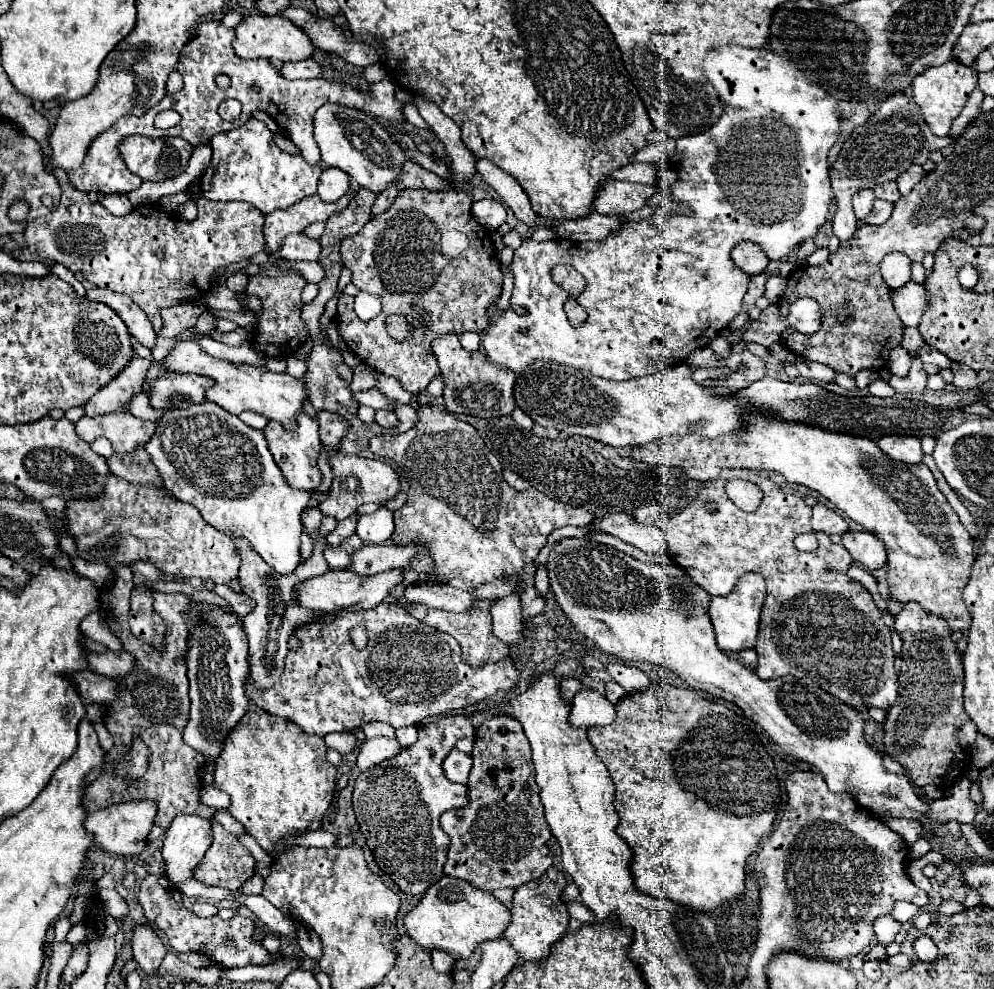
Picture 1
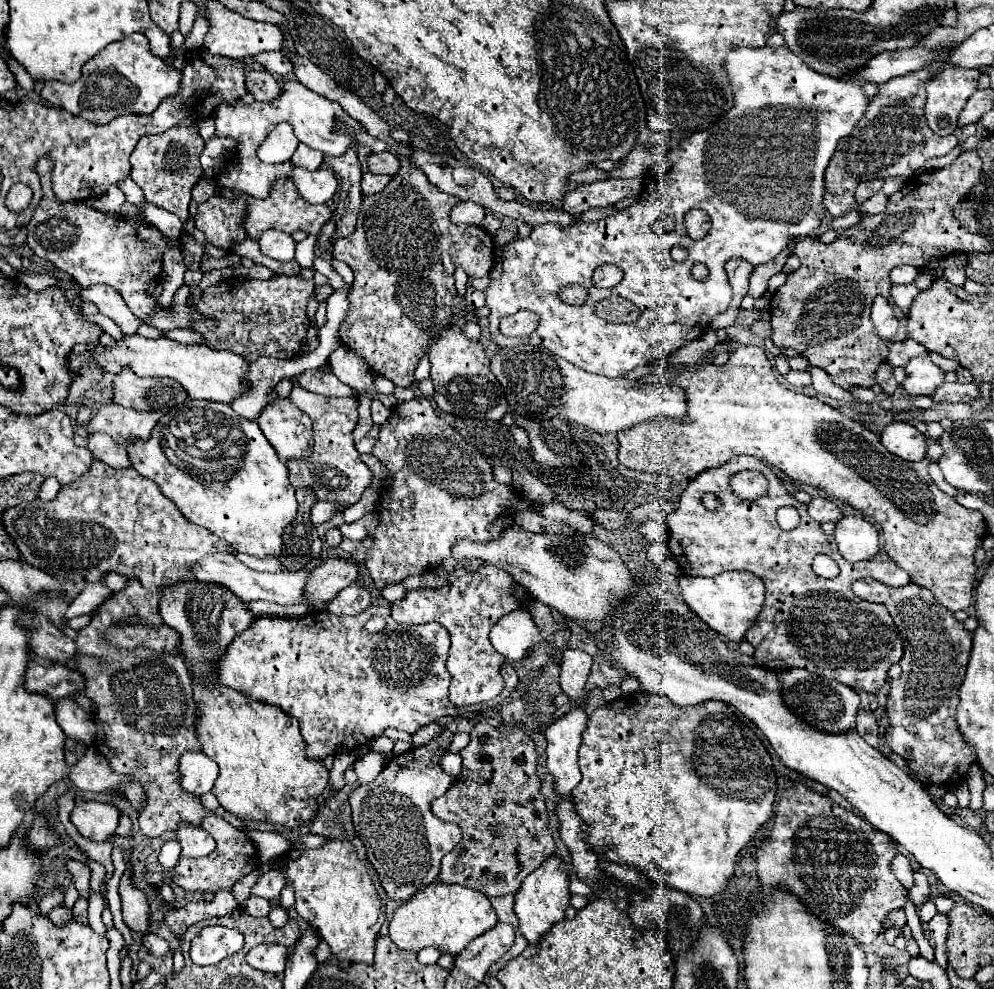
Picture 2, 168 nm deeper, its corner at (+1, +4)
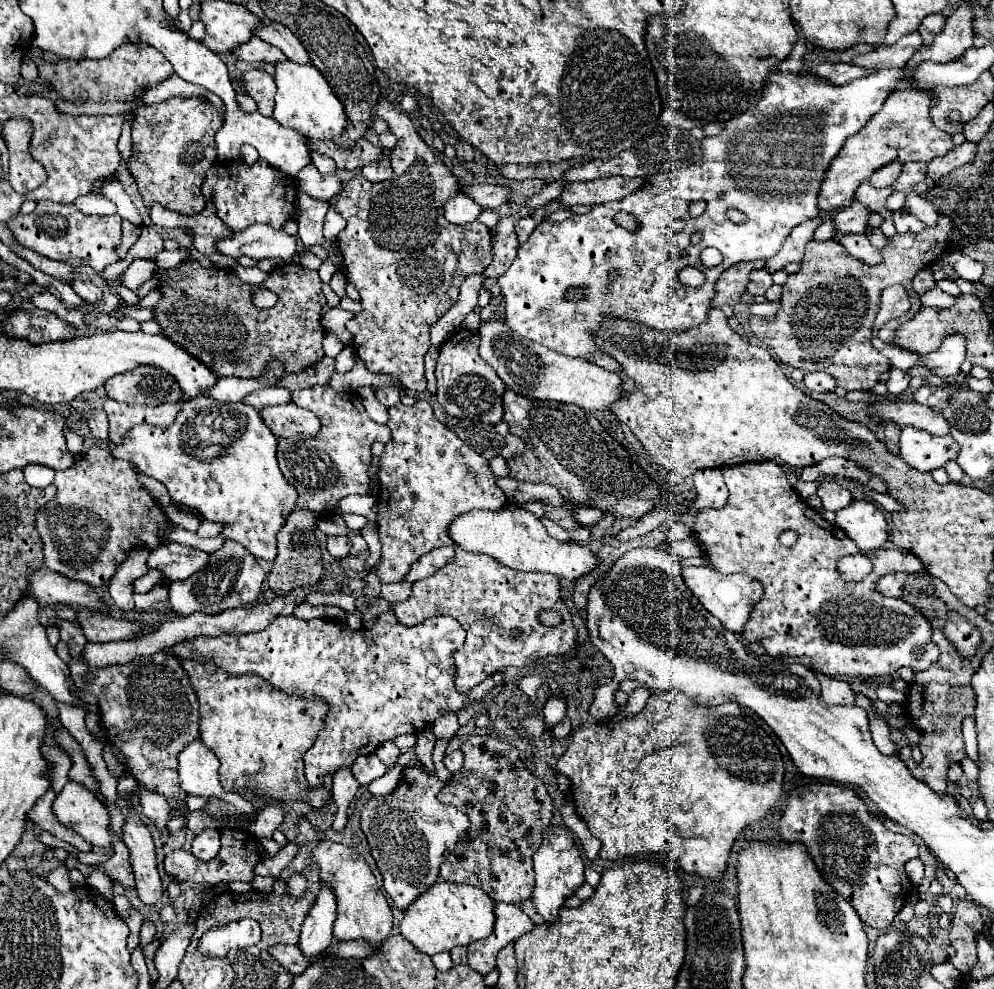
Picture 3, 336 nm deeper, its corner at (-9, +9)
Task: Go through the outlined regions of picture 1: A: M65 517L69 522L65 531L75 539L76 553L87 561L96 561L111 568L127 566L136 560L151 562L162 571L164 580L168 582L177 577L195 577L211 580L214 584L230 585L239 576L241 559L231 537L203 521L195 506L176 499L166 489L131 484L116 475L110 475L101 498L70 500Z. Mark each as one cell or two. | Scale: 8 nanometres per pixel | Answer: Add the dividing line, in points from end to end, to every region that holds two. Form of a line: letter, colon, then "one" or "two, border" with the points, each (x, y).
A: one

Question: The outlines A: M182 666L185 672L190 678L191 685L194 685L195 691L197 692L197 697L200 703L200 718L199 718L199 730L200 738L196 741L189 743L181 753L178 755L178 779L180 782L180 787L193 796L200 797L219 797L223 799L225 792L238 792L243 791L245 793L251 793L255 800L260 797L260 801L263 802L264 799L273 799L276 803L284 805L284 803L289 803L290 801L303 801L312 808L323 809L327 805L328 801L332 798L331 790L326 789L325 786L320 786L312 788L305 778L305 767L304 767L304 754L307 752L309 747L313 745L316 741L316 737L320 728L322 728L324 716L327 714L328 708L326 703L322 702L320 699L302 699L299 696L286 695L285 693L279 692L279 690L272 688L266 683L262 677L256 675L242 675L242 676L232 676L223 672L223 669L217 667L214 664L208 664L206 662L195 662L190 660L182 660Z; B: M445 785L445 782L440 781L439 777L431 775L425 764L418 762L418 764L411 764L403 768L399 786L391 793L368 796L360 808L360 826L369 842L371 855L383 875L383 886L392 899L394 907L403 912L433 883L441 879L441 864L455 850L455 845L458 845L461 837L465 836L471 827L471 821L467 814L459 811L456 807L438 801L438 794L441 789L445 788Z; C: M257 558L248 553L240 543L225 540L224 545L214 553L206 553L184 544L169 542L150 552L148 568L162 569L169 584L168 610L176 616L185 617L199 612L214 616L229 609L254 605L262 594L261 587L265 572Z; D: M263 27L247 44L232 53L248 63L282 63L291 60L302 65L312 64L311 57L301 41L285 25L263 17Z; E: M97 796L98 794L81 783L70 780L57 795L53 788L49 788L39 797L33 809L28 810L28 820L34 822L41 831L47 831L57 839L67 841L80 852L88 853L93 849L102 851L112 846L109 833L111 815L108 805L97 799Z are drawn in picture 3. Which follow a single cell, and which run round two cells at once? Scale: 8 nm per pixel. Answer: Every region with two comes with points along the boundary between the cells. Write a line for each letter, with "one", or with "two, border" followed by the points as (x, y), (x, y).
A: two, border (200, 738), (220, 763), (218, 779), (220, 785), (226, 791)
B: one
C: two, border (210, 553), (209, 562), (202, 569), (180, 580), (176, 579), (168, 582)
D: two, border (257, 34), (265, 41), (274, 44), (288, 59)
E: two, border (56, 795), (52, 802), (54, 816), (61, 823), (72, 828), (93, 848)

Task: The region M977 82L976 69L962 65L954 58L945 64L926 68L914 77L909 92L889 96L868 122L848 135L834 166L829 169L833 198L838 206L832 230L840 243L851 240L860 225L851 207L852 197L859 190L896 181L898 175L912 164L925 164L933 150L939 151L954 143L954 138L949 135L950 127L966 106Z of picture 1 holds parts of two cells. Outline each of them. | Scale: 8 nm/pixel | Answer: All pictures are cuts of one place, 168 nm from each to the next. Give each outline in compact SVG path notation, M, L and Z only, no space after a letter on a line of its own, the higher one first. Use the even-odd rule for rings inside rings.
M954 58L945 64L929 67L917 74L910 87L912 101L922 112L926 125L936 136L946 137L950 133L952 123L962 112L971 92L977 87L978 73L972 66L962 65L962 62Z
M910 92L889 96L877 109L868 122L856 127L848 135L834 166L829 169L833 198L838 206L832 220L832 230L840 243L851 240L860 225L851 207L852 197L859 190L872 188L882 182L896 181L898 175L912 164L925 164L933 150L939 151L954 143L950 135L940 137L930 131Z

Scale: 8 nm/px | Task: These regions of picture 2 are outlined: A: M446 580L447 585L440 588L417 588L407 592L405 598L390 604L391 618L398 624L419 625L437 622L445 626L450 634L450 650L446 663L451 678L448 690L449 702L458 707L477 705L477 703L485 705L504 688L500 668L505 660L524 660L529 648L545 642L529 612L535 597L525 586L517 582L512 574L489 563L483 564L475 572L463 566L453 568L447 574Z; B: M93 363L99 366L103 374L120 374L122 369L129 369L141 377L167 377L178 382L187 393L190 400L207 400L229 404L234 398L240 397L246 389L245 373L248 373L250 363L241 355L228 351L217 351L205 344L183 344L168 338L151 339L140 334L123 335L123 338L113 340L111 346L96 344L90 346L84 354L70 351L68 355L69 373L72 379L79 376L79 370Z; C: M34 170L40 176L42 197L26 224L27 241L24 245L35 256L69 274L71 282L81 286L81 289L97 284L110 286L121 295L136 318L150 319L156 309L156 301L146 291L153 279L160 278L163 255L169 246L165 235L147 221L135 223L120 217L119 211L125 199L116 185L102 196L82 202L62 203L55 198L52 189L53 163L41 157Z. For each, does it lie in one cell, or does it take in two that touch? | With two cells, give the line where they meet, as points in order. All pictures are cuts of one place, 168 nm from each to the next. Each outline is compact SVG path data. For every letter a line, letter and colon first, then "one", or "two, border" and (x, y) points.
A: two, border (528, 611), (514, 609), (504, 615), (489, 631), (490, 643), (505, 659)
B: one
C: two, border (85, 201), (89, 207), (93, 207), (102, 213), (118, 214)

